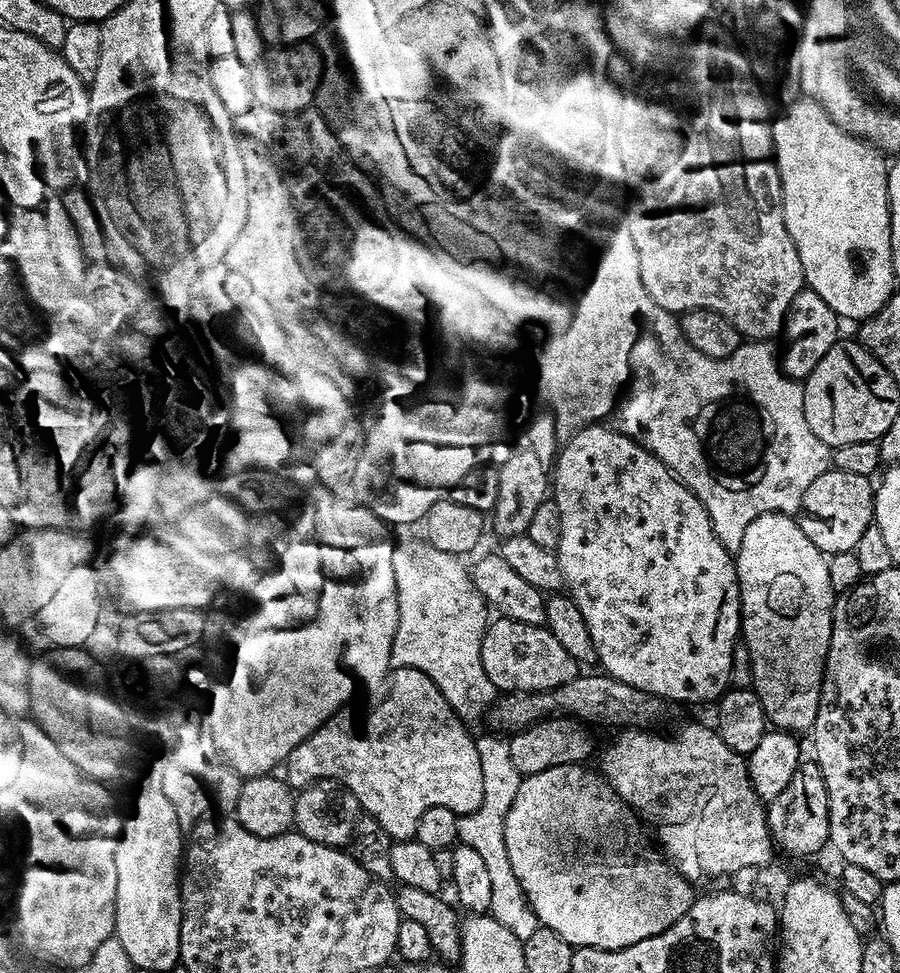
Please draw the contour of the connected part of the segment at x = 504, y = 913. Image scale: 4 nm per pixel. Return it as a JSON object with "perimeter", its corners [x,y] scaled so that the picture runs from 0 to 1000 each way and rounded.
{"perimeter":[[[530,760],[531,780],[536,782],[536,828],[511,840],[507,862],[510,866],[522,869],[540,886],[540,895],[544,898],[542,937],[550,946],[558,948],[558,952],[562,952],[567,960],[582,967],[602,951],[589,931],[580,915],[580,906],[576,906],[576,898],[571,898],[571,890],[567,890],[567,882],[562,878],[562,837],[567,837],[567,828],[571,828],[571,819],[576,816],[580,799],[567,780],[564,761],[556,760],[558,761]]]}

